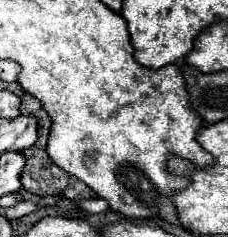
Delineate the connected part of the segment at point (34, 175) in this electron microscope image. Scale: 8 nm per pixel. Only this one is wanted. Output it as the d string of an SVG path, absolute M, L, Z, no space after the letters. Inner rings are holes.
M24 95L22 97L22 113L34 113L34 117L40 121L40 137L38 137L38 143L32 145L30 149L24 151L26 155L26 167L22 169L22 187L28 191L28 193L34 193L34 195L62 195L66 199L72 199L72 201L80 201L80 199L88 199L88 197L94 197L94 193L80 181L76 181L76 177L68 175L66 171L62 171L58 165L52 163L52 159L48 157L46 153L46 141L48 141L48 135L50 135L50 127L52 127L52 121L50 117L46 115L46 111L40 107L40 103L36 103L36 99L32 99L32 95Z

